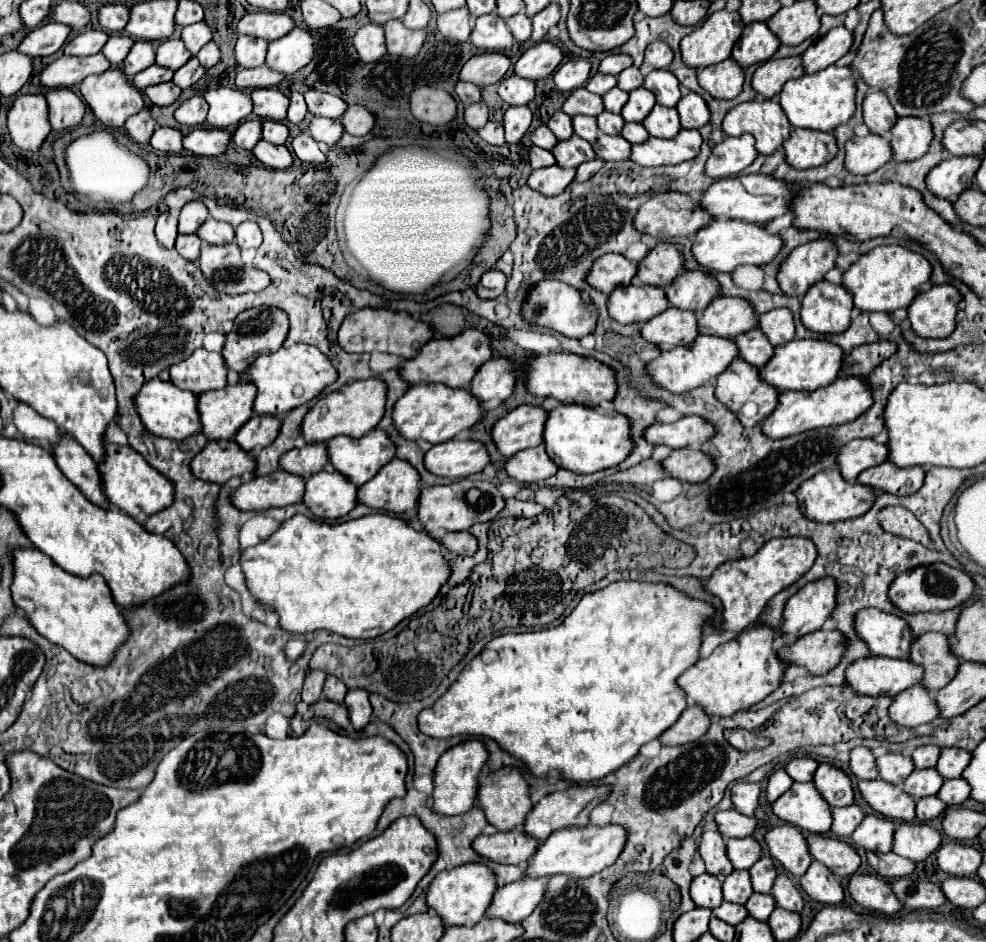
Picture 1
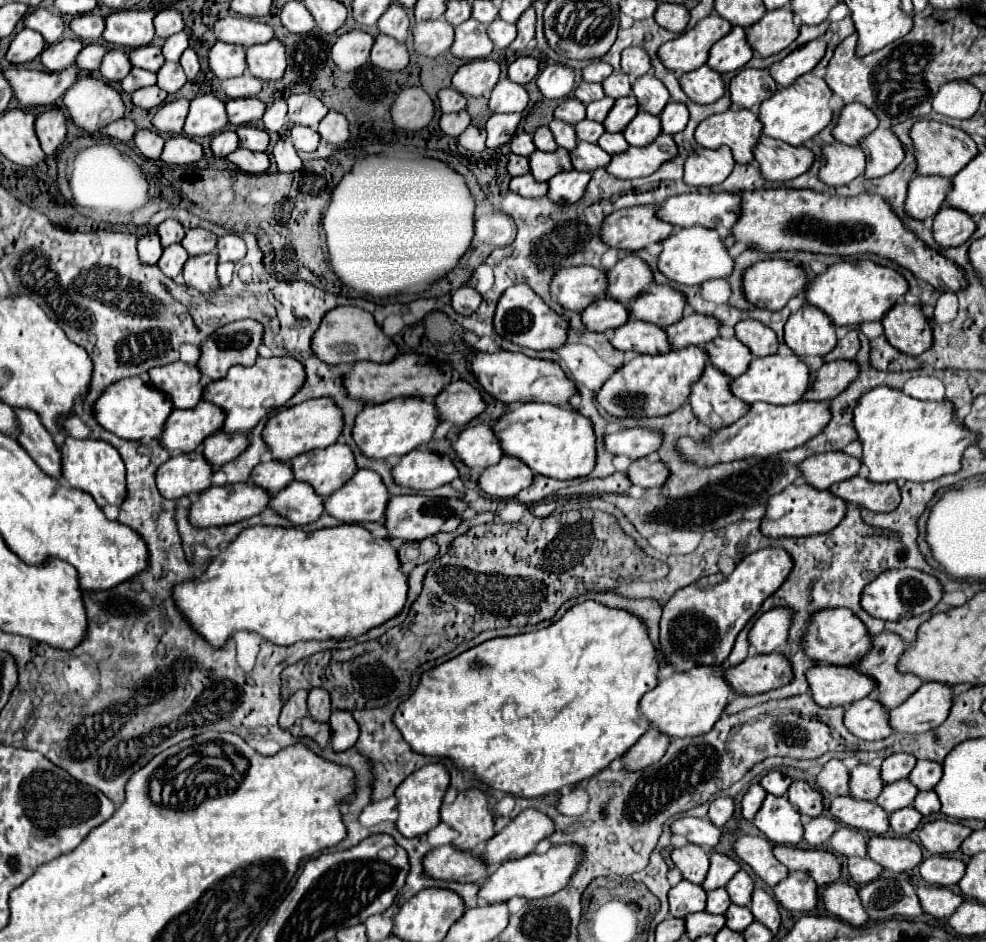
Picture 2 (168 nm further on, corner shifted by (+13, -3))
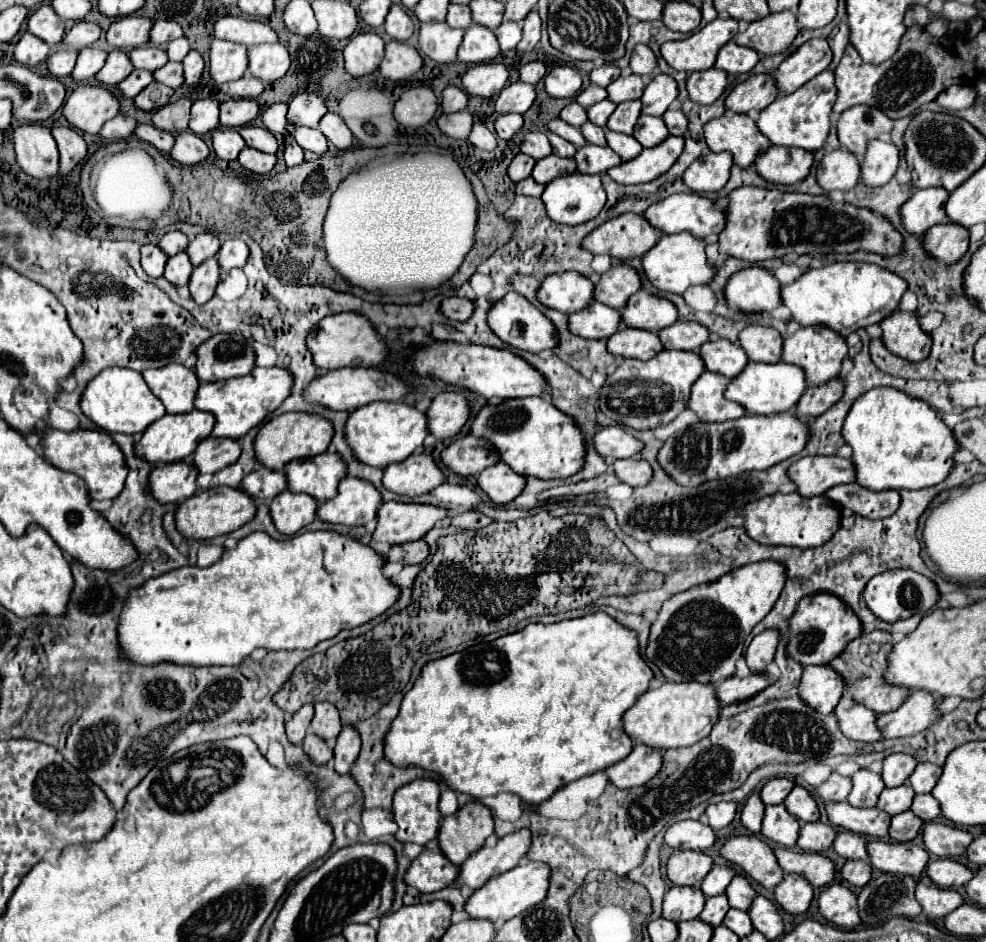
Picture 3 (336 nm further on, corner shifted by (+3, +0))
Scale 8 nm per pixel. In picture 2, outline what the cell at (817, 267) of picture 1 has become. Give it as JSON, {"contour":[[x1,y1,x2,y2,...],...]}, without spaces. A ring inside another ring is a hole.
{"contour":[[787,259,759,261,743,273,745,297,769,311,781,311,795,295,803,295,807,289,805,269]]}

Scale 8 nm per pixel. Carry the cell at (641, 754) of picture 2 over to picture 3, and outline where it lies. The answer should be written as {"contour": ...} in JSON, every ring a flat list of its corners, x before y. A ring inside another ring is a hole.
{"contour":[[635,744,631,754,605,770,609,782,619,790,629,790,649,782,661,768,661,752]]}

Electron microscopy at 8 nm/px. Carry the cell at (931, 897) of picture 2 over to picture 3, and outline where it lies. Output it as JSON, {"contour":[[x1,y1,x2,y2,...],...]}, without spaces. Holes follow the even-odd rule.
{"contour":[[917,884,915,898,923,908,923,914,929,918,943,918,945,914,953,912,957,906,963,904,963,898,955,890,947,888,937,888,937,886,925,886]]}

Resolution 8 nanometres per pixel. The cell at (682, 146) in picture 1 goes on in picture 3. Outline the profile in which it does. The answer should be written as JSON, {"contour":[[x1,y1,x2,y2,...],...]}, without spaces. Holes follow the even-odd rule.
{"contour":[[669,136,659,146,645,148,637,158,607,170,607,174,619,184,645,184,665,174,677,162,683,152,683,144,683,138]]}

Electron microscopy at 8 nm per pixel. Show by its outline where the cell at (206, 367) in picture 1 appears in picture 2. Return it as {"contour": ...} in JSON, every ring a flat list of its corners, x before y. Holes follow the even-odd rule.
{"contour":[[175,361,149,371,151,385,171,397,175,409,191,409,203,397,203,383,197,365]]}

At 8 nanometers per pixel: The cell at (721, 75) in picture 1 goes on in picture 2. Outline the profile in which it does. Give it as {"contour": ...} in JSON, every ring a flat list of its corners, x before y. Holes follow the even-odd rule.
{"contour":[[703,65,695,71,681,75,679,83,681,83,681,89,687,93,687,97,701,105,715,103,717,99,723,97,723,91,725,91,721,75,715,69,709,69,709,65]]}

